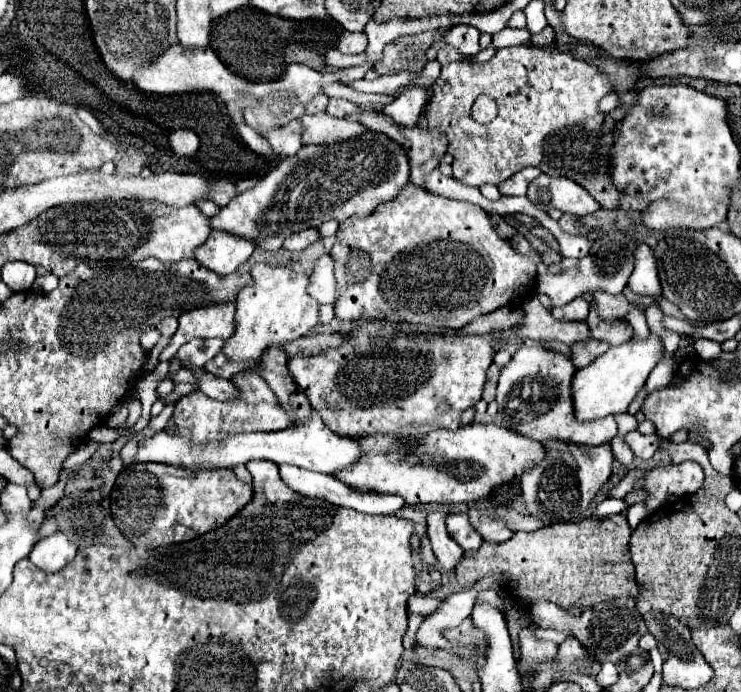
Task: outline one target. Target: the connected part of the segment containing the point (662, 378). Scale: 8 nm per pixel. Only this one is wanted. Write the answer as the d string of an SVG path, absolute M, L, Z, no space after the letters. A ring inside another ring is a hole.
M665 350L662 351L660 362L650 373L646 383L645 390L647 394L652 393L654 390L664 388L667 386L674 376L676 369L674 358L668 357L665 353Z

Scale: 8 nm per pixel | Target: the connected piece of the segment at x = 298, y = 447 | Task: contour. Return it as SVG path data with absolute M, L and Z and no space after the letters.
M312 412L312 418L308 426L298 426L296 430L274 430L274 432L254 432L254 434L236 434L228 436L224 442L200 446L194 442L188 442L180 436L166 434L164 430L156 432L152 438L144 438L138 444L136 462L168 462L174 466L192 466L192 470L214 470L214 468L232 468L236 464L246 464L250 460L270 460L276 464L294 464L306 470L322 472L322 474L338 474L344 468L358 462L362 456L362 448L352 438L340 438L332 434L316 418L316 412Z

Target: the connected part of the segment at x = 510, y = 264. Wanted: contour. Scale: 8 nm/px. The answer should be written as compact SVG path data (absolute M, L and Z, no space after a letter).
M408 182L392 202L376 206L370 216L352 216L340 222L336 238L338 242L332 246L334 276L338 284L334 314L340 320L352 322L364 318L406 322L422 328L460 330L472 322L474 316L488 314L514 300L522 304L534 292L534 262L496 234L488 214L480 206L432 194L412 182Z

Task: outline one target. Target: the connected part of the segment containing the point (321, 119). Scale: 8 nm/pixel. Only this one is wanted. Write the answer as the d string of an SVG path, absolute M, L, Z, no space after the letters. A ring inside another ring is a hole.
M304 114L300 120L304 122L302 144L346 142L346 140L358 138L358 136L362 136L362 134L368 132L368 128L362 126L362 124L358 124L356 120L334 118L330 114L316 114L316 116Z

